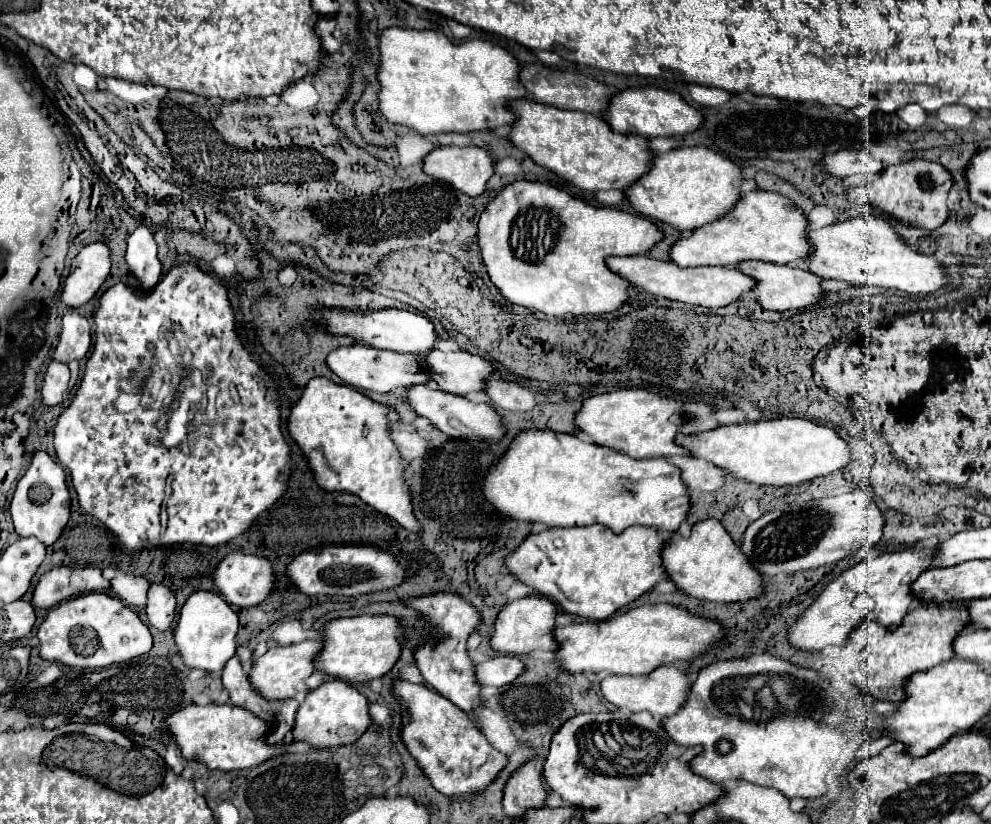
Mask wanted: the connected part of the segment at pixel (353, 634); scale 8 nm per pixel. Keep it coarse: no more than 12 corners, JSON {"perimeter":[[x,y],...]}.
{"perimeter":[[388,615],[332,619],[316,671],[352,683],[388,673],[400,629]]}

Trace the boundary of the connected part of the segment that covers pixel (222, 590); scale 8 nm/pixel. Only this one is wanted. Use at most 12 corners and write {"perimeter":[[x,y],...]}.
{"perimeter":[[246,553],[226,555],[210,579],[234,607],[262,603],[272,565]]}

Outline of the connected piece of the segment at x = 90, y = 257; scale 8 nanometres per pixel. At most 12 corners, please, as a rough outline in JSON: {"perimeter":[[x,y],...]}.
{"perimeter":[[86,245],[60,299],[88,303],[110,273],[110,249]]}

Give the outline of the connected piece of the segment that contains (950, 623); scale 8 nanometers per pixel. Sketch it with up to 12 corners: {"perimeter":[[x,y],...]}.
{"perimeter":[[918,605],[896,629],[850,633],[850,683],[900,701],[900,679],[952,659],[962,607]]}

